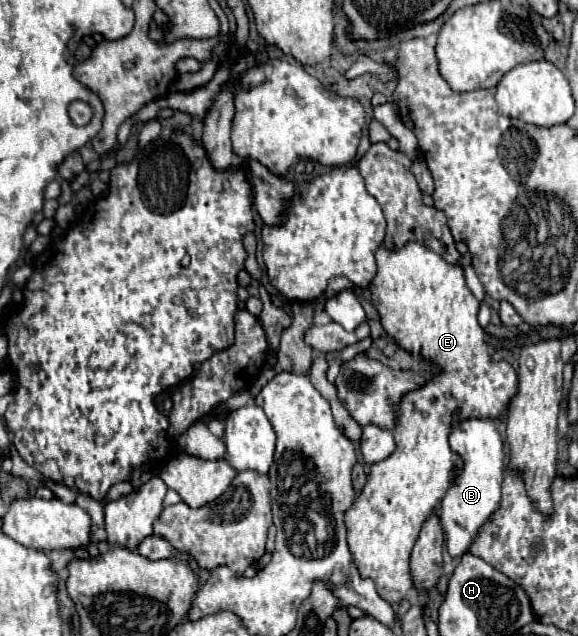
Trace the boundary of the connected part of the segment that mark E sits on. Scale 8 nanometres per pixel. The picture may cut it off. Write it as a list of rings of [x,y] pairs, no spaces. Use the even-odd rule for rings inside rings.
[[[406,242],[396,250],[380,246],[376,250],[376,264],[378,272],[368,290],[384,330],[404,350],[422,354],[442,368],[442,374],[434,376],[424,388],[408,392],[402,398],[398,406],[400,420],[394,430],[396,450],[388,458],[372,464],[364,490],[346,512],[348,546],[360,576],[374,580],[378,594],[388,604],[396,606],[414,588],[414,580],[410,576],[410,552],[418,540],[422,522],[430,516],[430,512],[438,506],[440,498],[450,488],[450,472],[456,464],[460,464],[460,458],[448,446],[454,410],[460,410],[460,418],[498,418],[516,394],[518,378],[508,362],[490,360],[488,345],[484,342],[484,330],[478,324],[480,300],[468,290],[460,264],[444,262],[440,254],[428,250],[422,242]]]

